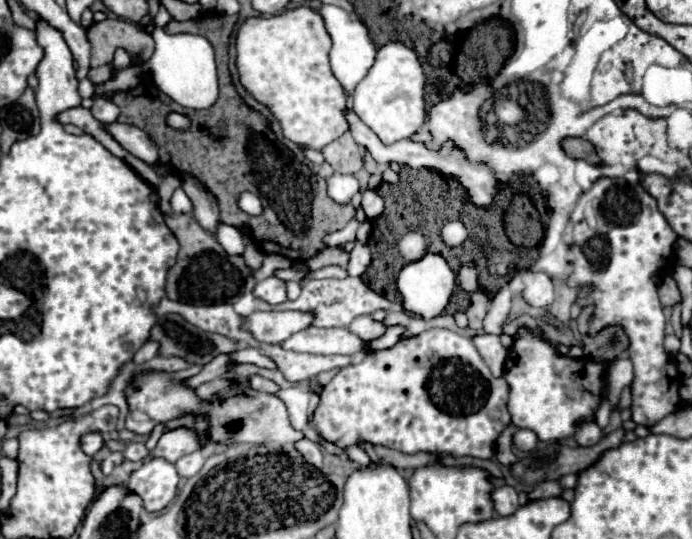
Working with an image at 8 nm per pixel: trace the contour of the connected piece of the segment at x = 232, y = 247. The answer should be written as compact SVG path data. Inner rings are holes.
M219 224L217 232L215 232L215 238L225 248L225 252L229 252L229 254L243 254L245 242L243 242L243 234L237 228L233 228L229 224Z

